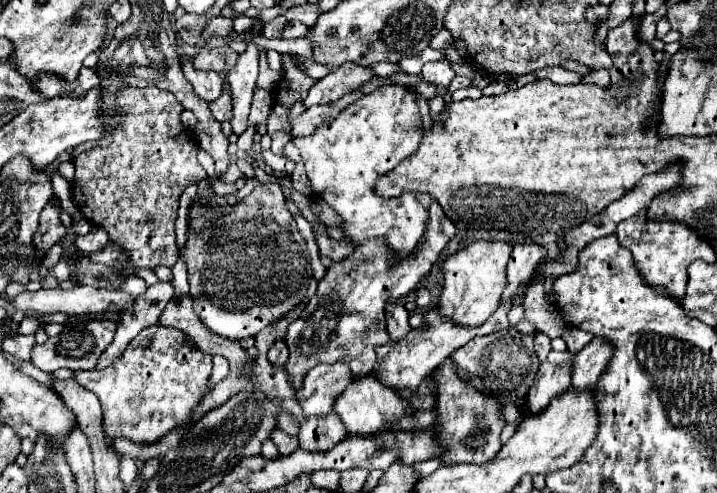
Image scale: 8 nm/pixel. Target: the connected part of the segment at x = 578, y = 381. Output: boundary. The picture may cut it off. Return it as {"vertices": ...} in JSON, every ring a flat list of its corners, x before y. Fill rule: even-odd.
{"vertices":[[596,338,586,344,572,362,572,388,592,388,610,362,610,346]]}

